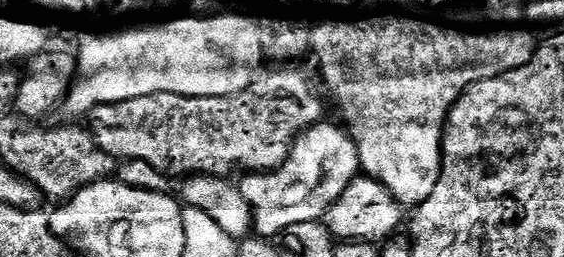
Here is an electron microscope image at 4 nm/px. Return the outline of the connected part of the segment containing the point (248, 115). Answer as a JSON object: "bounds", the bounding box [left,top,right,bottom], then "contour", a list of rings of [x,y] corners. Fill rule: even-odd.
{"bounds":[87,67,322,178],"contour":[[[297,67],[274,69],[277,69],[274,73],[262,72],[254,76],[248,89],[233,97],[184,97],[174,93],[160,93],[100,105],[87,115],[87,128],[93,134],[95,143],[99,143],[99,147],[103,147],[103,151],[107,151],[107,155],[118,162],[151,163],[151,167],[166,175],[205,174],[228,178],[236,169],[241,175],[268,173],[289,158],[289,153],[301,134],[322,120],[321,101],[317,98],[312,83]]]}

